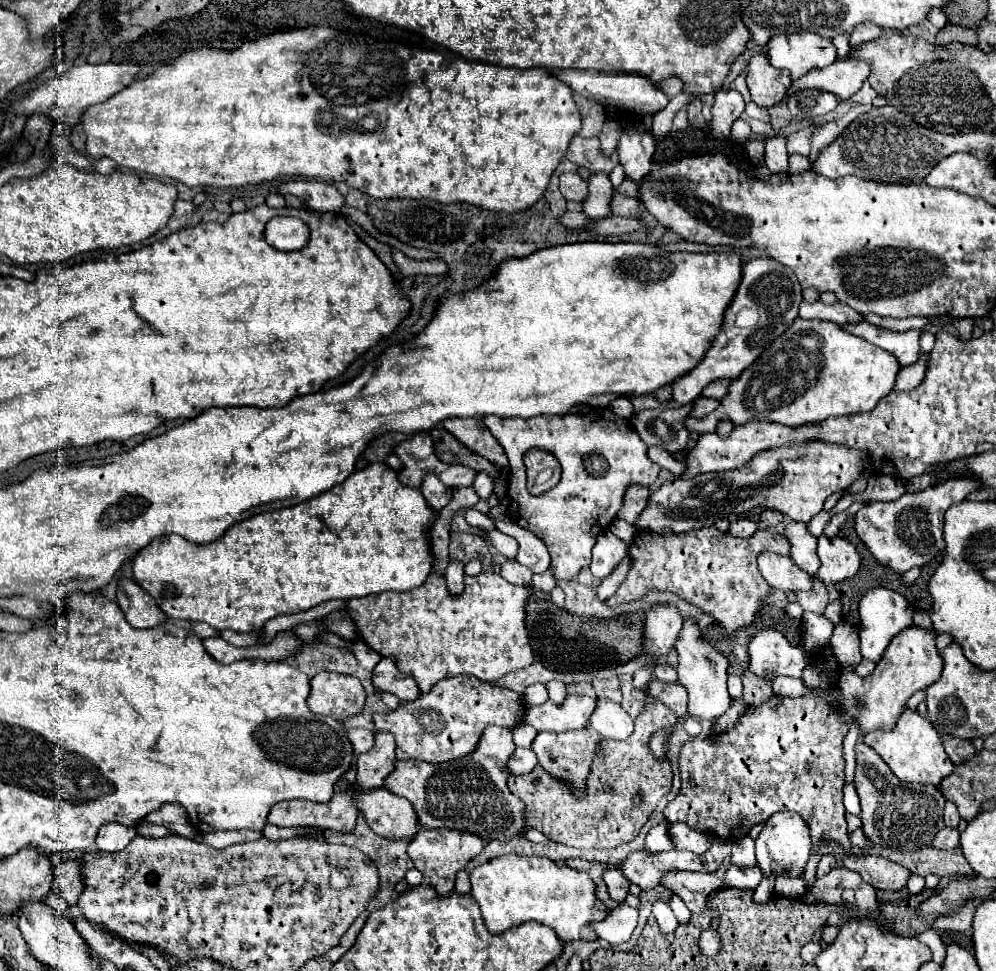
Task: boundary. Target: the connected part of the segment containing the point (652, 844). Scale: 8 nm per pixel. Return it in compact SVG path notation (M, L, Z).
M666 820L656 824L656 826L652 826L648 836L646 836L646 850L650 850L650 852L674 850L676 846L672 844L672 838L668 836L668 828L670 828L670 824Z

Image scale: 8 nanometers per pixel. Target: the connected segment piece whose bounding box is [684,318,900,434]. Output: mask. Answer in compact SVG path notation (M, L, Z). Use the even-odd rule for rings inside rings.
M796 318L740 378L730 382L730 394L720 400L718 410L706 418L688 416L684 428L688 428L688 432L706 434L714 432L718 420L724 418L734 424L764 420L796 428L818 424L830 416L866 412L894 388L898 372L900 364L896 364L892 352L884 352L860 340L860 336L852 336L834 322Z

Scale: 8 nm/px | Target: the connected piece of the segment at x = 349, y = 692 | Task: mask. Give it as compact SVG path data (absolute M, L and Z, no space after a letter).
M320 672L310 680L310 686L312 690L308 696L308 708L316 714L346 720L360 714L364 708L366 692L360 680L354 676Z

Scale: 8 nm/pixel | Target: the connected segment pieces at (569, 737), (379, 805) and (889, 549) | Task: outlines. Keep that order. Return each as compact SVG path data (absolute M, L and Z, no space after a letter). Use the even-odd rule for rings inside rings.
M570 730L570 732L540 732L534 742L532 742L532 752L538 756L538 764L550 772L556 778L562 778L564 782L570 782L578 792L576 796L580 796L582 788L584 788L584 780L590 772L590 764L594 758L594 748L598 744L600 736L596 732L584 732L584 730Z
M346 780L338 782L340 792L348 792L358 806L358 812L370 822L370 828L392 840L412 838L418 832L416 812L406 798L400 798L386 788L372 788L364 792L358 784L350 784Z
M946 480L944 484L934 486L934 490L922 490L914 494L902 494L894 502L870 502L864 504L854 520L856 534L866 544L870 554L884 566L890 566L896 572L908 572L914 566L926 566L936 558L938 552L946 548L942 530L944 530L944 512L960 504L972 490L978 490L980 484L974 480Z

